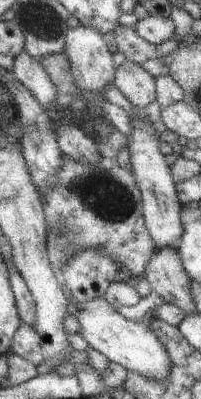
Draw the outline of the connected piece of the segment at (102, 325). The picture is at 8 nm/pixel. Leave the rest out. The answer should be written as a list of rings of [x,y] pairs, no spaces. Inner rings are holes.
[[[96,297],[83,304],[76,319],[79,324],[78,334],[86,339],[91,349],[100,351],[112,364],[118,363],[128,372],[138,373],[141,378],[153,381],[166,380],[175,371],[167,348],[150,328],[152,320],[148,316],[140,322],[133,322],[115,310],[113,304],[102,297]]]

